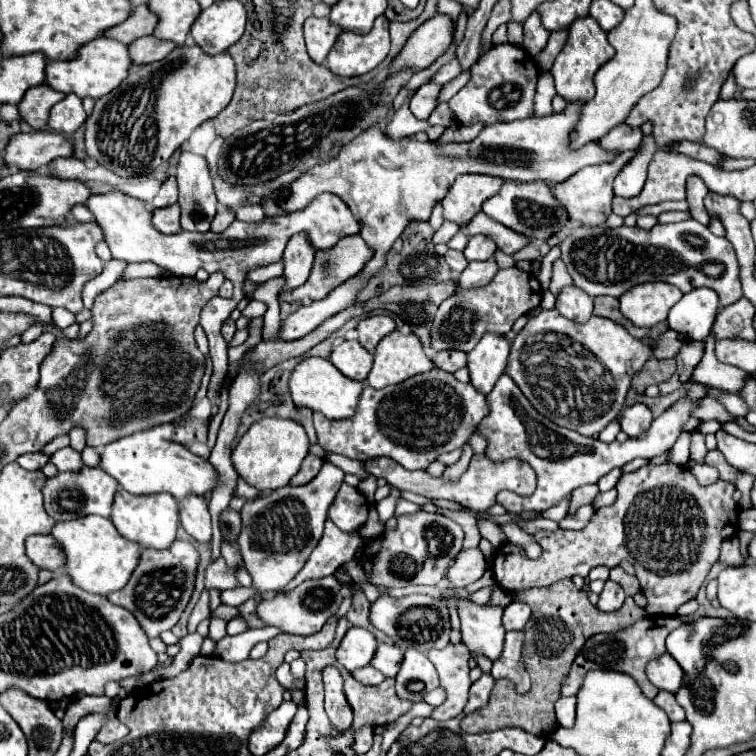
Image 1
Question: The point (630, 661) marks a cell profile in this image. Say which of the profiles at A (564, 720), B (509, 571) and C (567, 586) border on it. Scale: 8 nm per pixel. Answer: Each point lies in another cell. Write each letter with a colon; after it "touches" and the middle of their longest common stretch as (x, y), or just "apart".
A: touches (568, 696)
B: touches (661, 615)
C: touches (587, 640)

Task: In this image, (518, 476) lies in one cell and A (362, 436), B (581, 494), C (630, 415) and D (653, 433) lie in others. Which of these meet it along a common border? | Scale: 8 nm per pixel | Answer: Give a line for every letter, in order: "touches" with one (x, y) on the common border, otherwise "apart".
A: touches (397, 463)
B: apart
C: apart
D: touches (519, 459)

